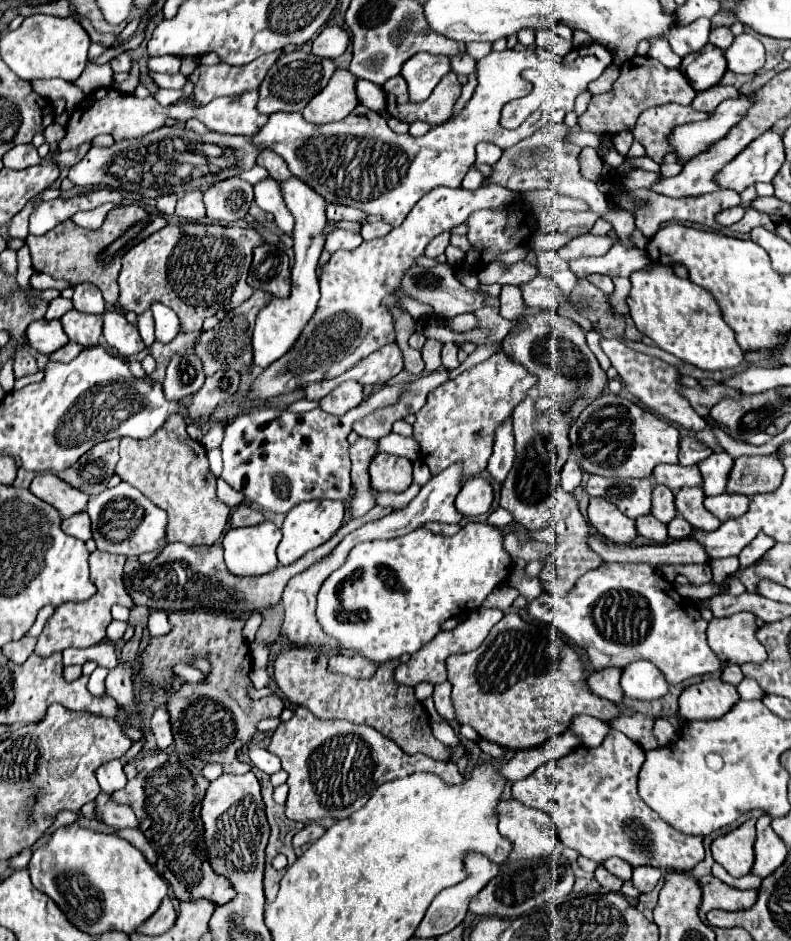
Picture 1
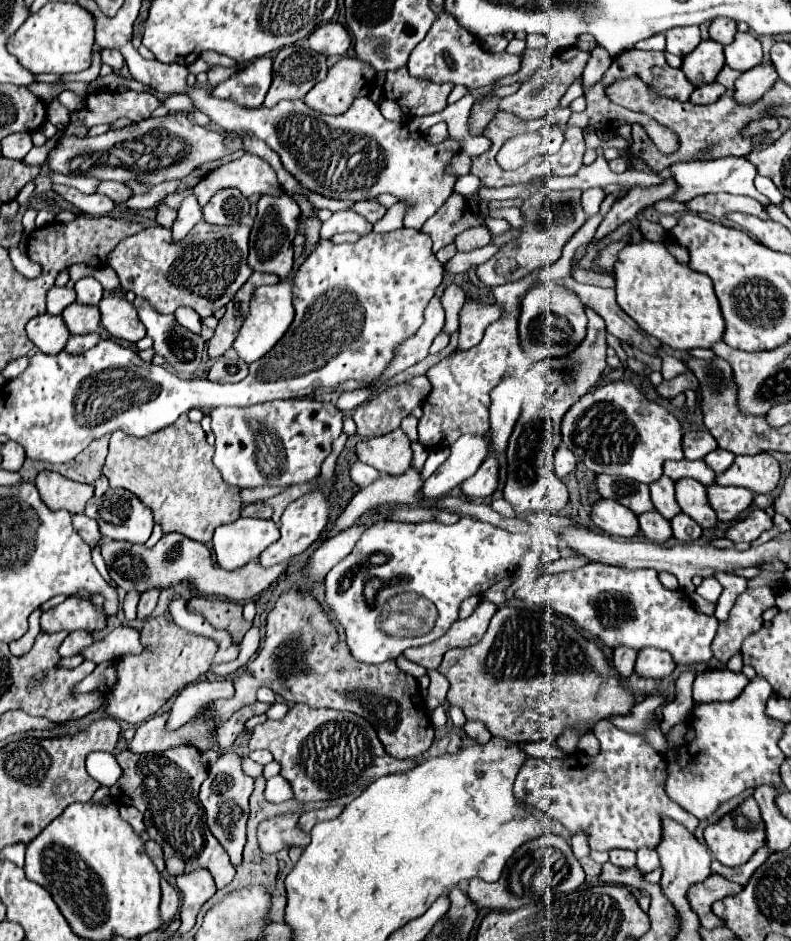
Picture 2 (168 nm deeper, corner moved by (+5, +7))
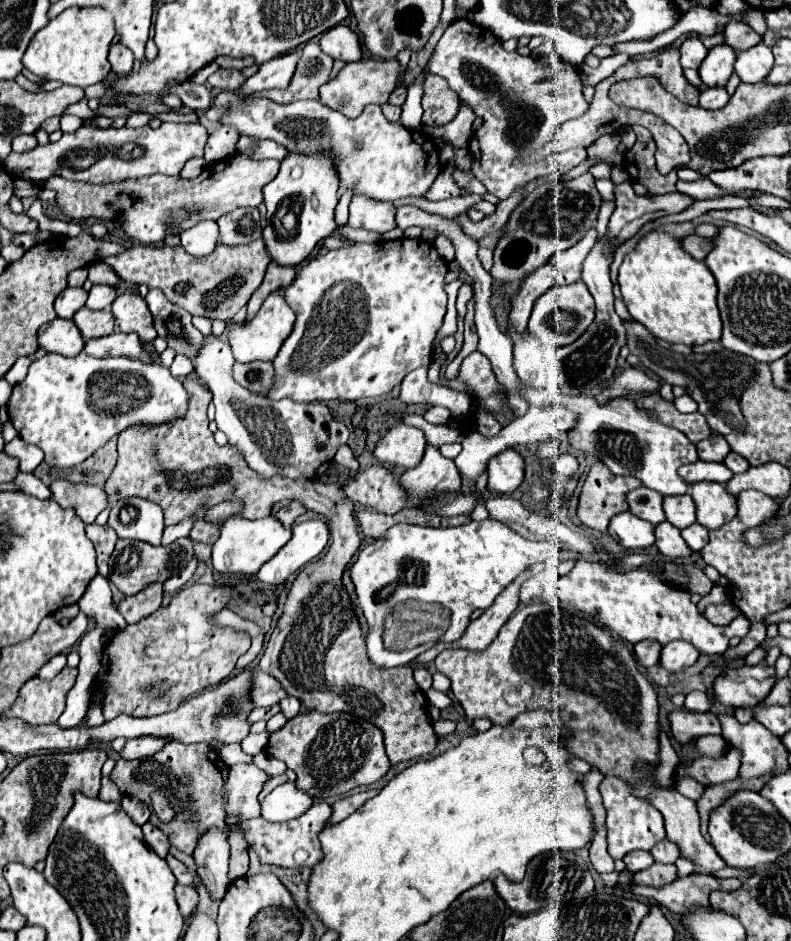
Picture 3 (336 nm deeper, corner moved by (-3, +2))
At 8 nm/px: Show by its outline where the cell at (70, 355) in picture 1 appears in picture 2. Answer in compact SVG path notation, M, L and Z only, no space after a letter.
M89 333L89 335L71 335L63 351L69 353L69 355L79 355L79 353L91 349L97 341L101 341L99 333Z

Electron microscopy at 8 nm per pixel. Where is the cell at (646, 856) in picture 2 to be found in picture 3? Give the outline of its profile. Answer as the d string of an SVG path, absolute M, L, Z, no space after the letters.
M669 838L657 842L651 848L651 854L653 854L655 862L663 862L663 864L673 864L681 856L681 852L677 852L677 844L673 844Z

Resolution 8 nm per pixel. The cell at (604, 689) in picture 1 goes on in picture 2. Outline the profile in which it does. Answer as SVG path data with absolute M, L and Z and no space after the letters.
M617 647L613 651L613 669L617 671L619 679L627 679L633 673L633 665L637 659L637 651L629 647Z

